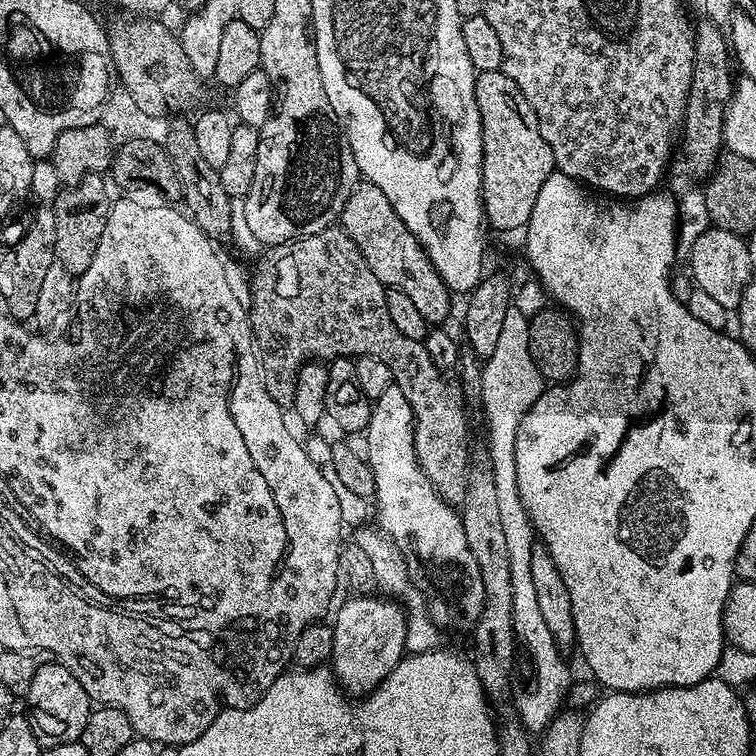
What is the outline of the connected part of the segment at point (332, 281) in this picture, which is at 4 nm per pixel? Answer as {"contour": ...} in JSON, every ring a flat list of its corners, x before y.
{"contour":[[333,226,318,234,302,236,280,250,272,250,269,256,260,260,260,265,252,272,252,304,247,305,248,323,252,326,255,347,258,349,260,371,264,377,264,385,281,408,291,409,294,402,296,379,304,364,313,362,333,362,339,356,373,356,382,358,386,366,390,366,392,383,406,394,406,402,410,402,412,411,412,433,414,434,414,450,420,463,420,469,430,478,436,493,444,501,453,506,463,505,466,486,468,484,468,466,470,463,470,447,468,448,468,408,464,399,463,388,447,380,445,373,430,358,421,341,406,338,406,334,398,331,394,321,390,319,390,310,386,310,386,294,388,289,378,278,374,278,374,270,362,258,362,250,344,229]]}

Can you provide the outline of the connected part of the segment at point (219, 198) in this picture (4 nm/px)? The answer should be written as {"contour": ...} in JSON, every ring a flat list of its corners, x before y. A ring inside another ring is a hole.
{"contour":[[186,122,178,125,169,134,168,140,166,139,166,147,168,157,174,162,174,170,180,179,182,204,185,204,183,207,190,213,191,220,207,234,209,240,219,242,224,235,228,236,232,231,231,208,234,204,226,190,222,190,219,171,212,168,210,162,206,162,206,158,202,158,198,150,198,141,194,139,192,124]]}

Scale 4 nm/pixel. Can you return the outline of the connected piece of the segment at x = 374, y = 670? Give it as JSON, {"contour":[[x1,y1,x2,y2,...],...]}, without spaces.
{"contour":[[356,594,353,597,340,609,335,609,330,667,336,675,336,683,349,697,363,698,374,691,404,659,408,618,395,599,380,594]]}

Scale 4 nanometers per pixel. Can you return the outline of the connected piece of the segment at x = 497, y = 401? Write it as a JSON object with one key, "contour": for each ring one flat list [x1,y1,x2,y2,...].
{"contour":[[514,306,506,310,506,318,502,322,502,331,494,354,483,361,480,377,482,378,482,394,479,403,484,404,484,420,488,423,489,438,486,447,490,454,490,466,494,466,494,486,498,501,498,511,502,530,506,534,506,550,510,550,510,566,512,567,512,627,521,645,528,647,532,655,532,664,536,667,536,693,518,704,518,715,524,721,529,733,543,733,546,725,564,703,564,695,572,684,572,672,563,660,562,650,554,642,554,634,550,634,550,626,542,619,538,606,538,590,534,590,534,581,530,579,530,558,534,543,533,526,526,514,526,506,522,506,522,498,518,494,518,469,514,466,514,442,518,438,518,426,524,415,538,402,544,393,546,381,543,374,534,366,534,358,530,354,529,317,522,314]]}

